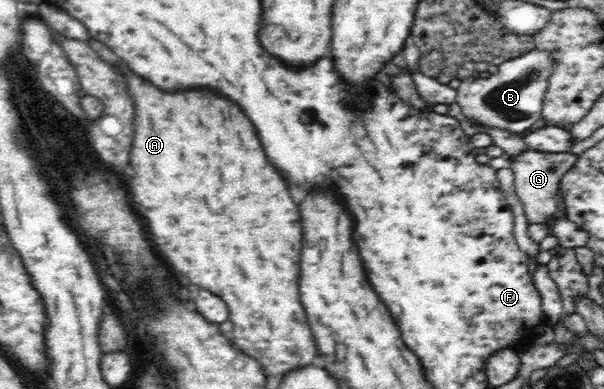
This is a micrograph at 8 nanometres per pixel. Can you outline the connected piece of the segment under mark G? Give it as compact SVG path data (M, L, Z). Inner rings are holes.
M530 149L509 158L510 170L514 173L515 191L530 224L546 223L550 234L553 234L558 210L556 193L559 190L559 182L562 176L574 166L577 158L578 155L572 153L546 153Z

